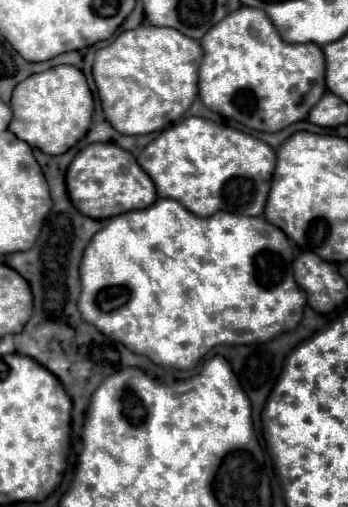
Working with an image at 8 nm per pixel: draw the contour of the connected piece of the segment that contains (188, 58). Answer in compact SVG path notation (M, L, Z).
M144 22L138 29L120 33L110 45L96 51L94 57L94 83L102 103L106 121L122 135L148 135L178 121L198 95L198 67L202 61L202 49L196 39L184 37L176 29L152 27Z

